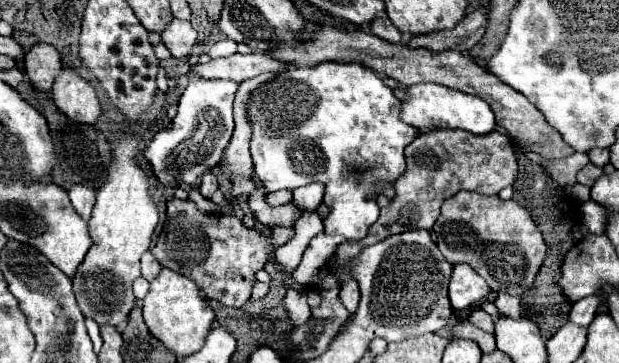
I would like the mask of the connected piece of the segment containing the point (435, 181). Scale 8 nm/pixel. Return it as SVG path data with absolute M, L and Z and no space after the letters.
M434 130L434 134L420 134L414 138L406 150L406 170L394 182L394 198L386 208L382 208L378 222L370 228L370 234L356 242L356 250L352 250L350 242L340 244L336 256L340 260L356 256L364 246L376 244L392 234L402 234L406 230L430 230L440 214L440 206L446 198L454 196L460 190L472 190L480 194L498 194L502 188L514 182L518 166L514 156L514 146L508 136L500 132L490 132L486 136L466 134L462 130Z

